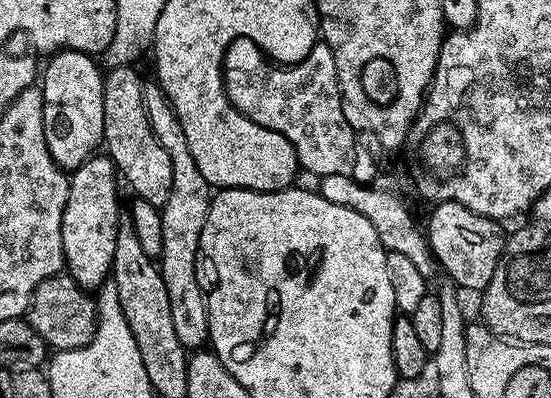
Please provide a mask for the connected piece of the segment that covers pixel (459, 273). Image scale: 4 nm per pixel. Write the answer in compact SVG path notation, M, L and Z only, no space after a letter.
M441 201L433 204L431 209L432 214L428 217L428 225L426 224L426 236L435 264L439 268L441 265L461 290L483 291L490 283L504 253L506 233L500 230L501 226L492 218L478 215L470 211L470 207L462 207L462 203Z

